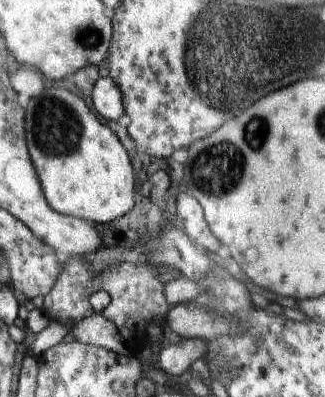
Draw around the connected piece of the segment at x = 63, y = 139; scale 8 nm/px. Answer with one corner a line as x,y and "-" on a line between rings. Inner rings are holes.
59,87
45,89
39,97
33,97
27,107
26,138
31,162
51,209
99,224
123,217
135,205
135,180
127,150
113,131
89,111
81,97

